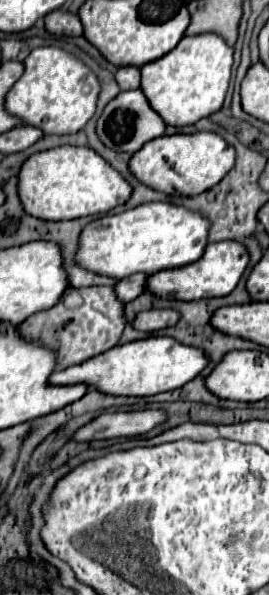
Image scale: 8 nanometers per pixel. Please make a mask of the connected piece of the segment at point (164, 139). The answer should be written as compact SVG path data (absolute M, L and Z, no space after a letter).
M195 132L195 134L173 134L173 136L161 136L151 142L147 142L139 152L133 154L129 168L131 172L147 186L165 192L165 194L183 194L183 196L195 196L201 194L235 166L235 148L223 140L217 132Z

